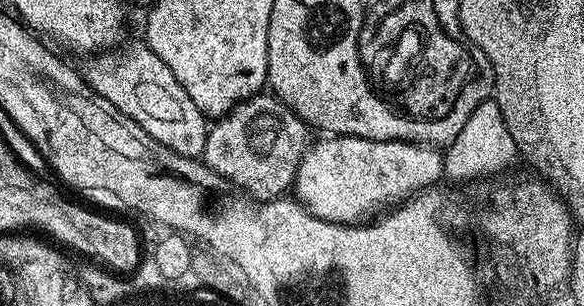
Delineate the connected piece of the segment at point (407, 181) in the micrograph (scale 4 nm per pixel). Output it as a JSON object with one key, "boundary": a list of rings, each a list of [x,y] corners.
{"boundary":[[[327,135],[322,138],[324,141],[319,141],[310,146],[304,152],[304,155],[299,160],[299,166],[295,171],[295,180],[293,182],[293,193],[300,202],[309,206],[311,216],[321,219],[322,221],[330,221],[333,225],[354,225],[370,222],[372,219],[378,218],[380,215],[386,214],[392,207],[398,207],[404,201],[410,200],[414,195],[423,190],[432,188],[436,184],[435,181],[444,176],[443,160],[444,154],[438,148],[428,147],[425,145],[415,145],[411,141],[374,141],[373,139],[361,139],[360,137],[341,137],[338,135]]]}

